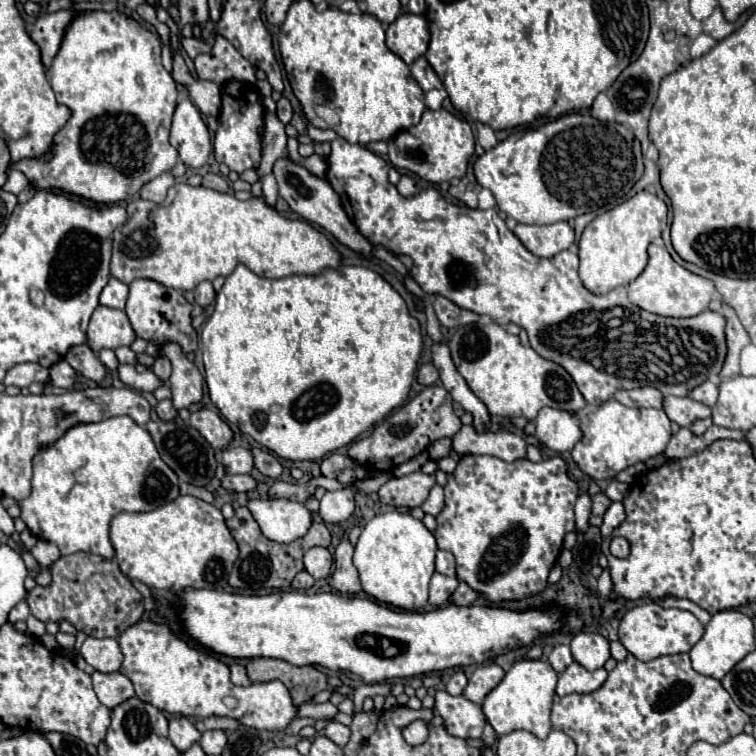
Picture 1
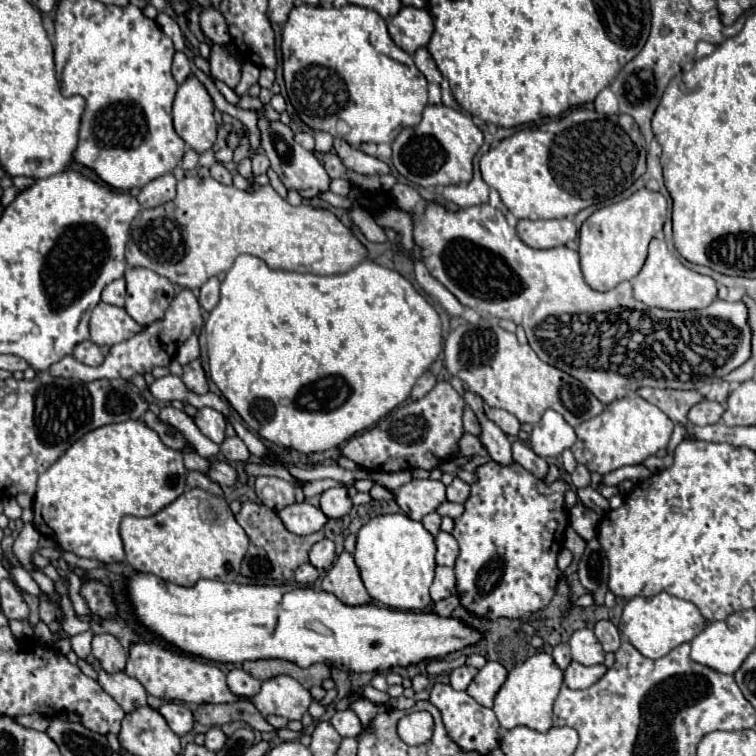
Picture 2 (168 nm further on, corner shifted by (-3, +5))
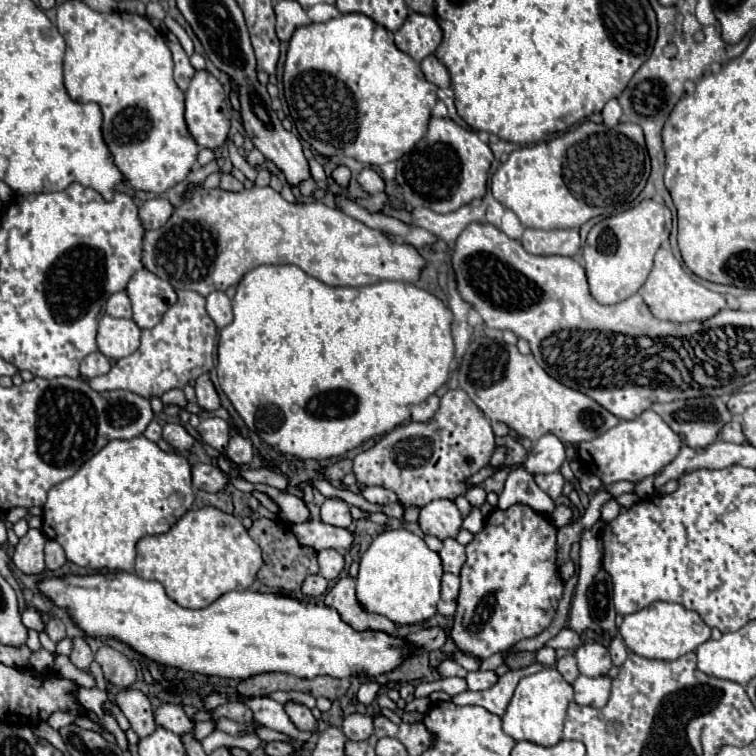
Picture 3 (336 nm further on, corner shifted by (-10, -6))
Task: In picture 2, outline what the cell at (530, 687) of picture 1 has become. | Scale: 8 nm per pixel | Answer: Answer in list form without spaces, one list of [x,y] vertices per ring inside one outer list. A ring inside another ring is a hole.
[[[539,652],[531,656],[529,660],[525,660],[523,664],[515,666],[495,696],[493,712],[501,728],[511,730],[515,726],[527,726],[537,732],[547,732],[553,726],[551,710],[553,710],[553,702],[559,694],[561,684],[563,684],[563,672],[551,658],[551,654],[547,652]]]

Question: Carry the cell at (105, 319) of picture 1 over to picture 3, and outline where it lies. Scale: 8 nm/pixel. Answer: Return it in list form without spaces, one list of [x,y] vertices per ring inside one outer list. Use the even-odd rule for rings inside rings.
[[[104,315],[98,325],[98,349],[108,359],[122,359],[140,345],[140,327],[132,319],[116,319]]]

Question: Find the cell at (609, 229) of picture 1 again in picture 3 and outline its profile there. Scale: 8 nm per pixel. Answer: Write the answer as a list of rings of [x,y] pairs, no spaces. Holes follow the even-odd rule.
[[[652,199],[596,223],[584,243],[584,269],[592,297],[602,305],[612,305],[634,295],[646,283],[654,253],[664,241],[668,241],[670,227],[670,209],[664,203],[656,203]]]

